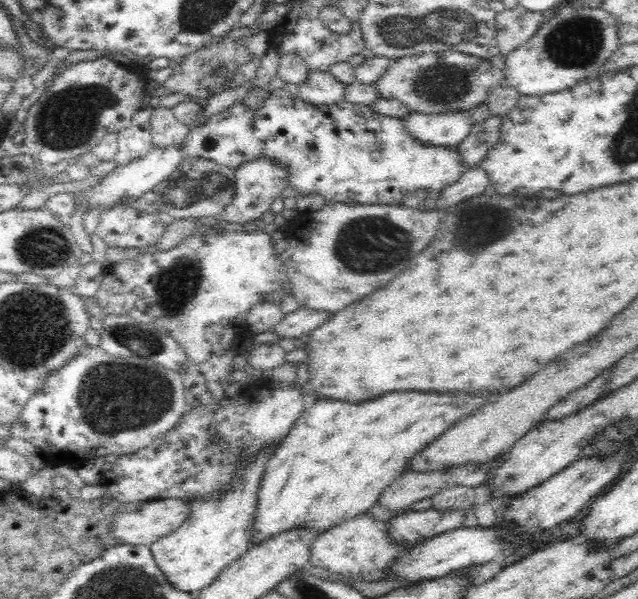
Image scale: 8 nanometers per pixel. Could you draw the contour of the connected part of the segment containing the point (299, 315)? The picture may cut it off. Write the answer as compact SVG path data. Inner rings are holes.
M300 307L296 311L286 314L284 320L275 326L273 332L294 341L299 337L309 336L319 326L326 324L332 316L329 311Z

